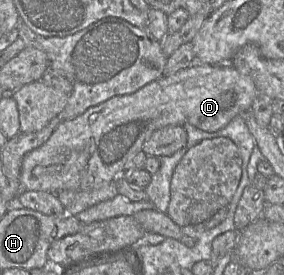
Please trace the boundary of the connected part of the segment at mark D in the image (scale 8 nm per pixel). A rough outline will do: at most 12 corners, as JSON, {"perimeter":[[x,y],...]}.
{"perimeter":[[192,64],[61,122],[22,190],[117,180],[152,133],[217,132],[260,95]]}

